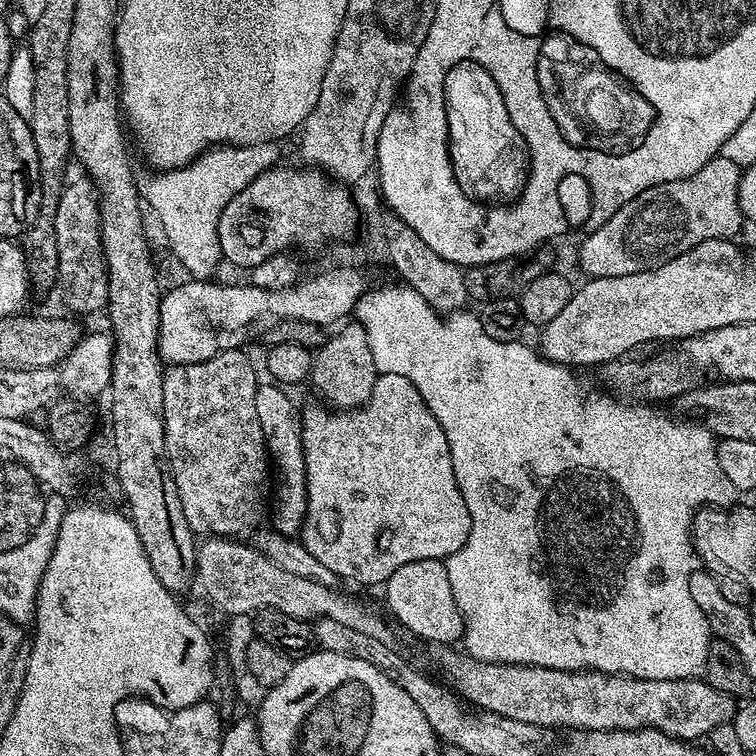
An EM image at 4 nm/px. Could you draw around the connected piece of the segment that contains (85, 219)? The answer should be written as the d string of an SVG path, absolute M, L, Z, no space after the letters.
M87 175L69 179L51 213L52 229L58 246L58 277L64 283L64 300L69 313L92 314L107 307L109 296L108 268L101 244L100 202L95 185Z

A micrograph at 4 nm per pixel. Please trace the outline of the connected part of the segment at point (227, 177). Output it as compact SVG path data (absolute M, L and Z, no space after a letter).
M276 142L250 144L247 146L212 146L201 151L191 164L157 171L156 176L141 175L138 180L140 195L147 207L156 211L160 228L176 255L176 260L188 271L194 280L215 277L216 267L222 264L220 243L218 242L218 222L222 210L258 174L273 167L280 156L281 145Z

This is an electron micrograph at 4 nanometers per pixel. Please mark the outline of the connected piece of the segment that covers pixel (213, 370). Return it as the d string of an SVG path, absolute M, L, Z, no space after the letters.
M222 350L206 362L174 364L165 371L164 445L186 522L197 537L240 538L251 528L259 529L260 519L265 519L264 487L270 484L270 457L254 407L257 383L252 360L244 350Z

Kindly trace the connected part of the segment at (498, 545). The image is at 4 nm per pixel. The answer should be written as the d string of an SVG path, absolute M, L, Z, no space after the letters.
M402 286L365 291L354 313L370 338L370 351L374 354L377 373L402 374L410 378L418 394L422 394L426 406L430 406L430 414L438 418L438 426L442 426L450 446L454 478L458 478L458 490L462 498L466 498L472 519L466 546L446 561L450 590L454 594L454 602L458 602L460 613L464 615L463 651L475 660L495 664L533 664L535 668L567 672L591 670L607 672L609 676L637 676L643 680L691 680L699 677L708 657L710 621L704 615L698 596L692 593L694 533L688 528L688 516L692 516L692 508L696 508L700 500L708 500L715 506L718 498L735 501L738 496L734 482L722 474L722 466L718 464L717 437L695 419L667 416L659 412L659 407L618 400L604 390L587 392L583 382L576 377L579 375L567 364L555 364L553 360L541 356L535 347L527 348L520 340L494 342L494 338L482 330L479 315L468 311L451 313L445 319L414 289Z

